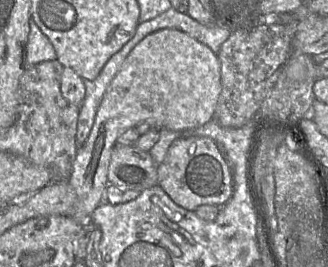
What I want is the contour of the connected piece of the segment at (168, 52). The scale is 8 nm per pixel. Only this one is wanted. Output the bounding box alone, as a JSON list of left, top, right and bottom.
[68,29,220,223]

